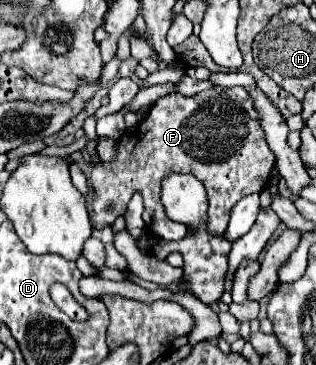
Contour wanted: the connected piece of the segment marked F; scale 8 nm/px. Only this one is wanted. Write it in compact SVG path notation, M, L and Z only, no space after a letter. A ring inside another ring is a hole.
M242 86L212 88L210 96L182 96L178 92L158 98L150 110L150 116L138 126L126 130L120 138L116 162L104 162L92 170L94 188L94 222L96 228L114 224L116 216L126 212L126 204L132 192L142 192L144 196L144 222L152 234L164 240L180 240L187 234L187 227L166 218L166 210L160 202L160 182L170 174L190 172L200 178L208 192L210 204L210 230L222 234L230 220L232 206L254 192L262 192L268 184L268 172L274 164L274 154L266 146L266 136L262 134L262 124L258 122L258 112L250 94Z

